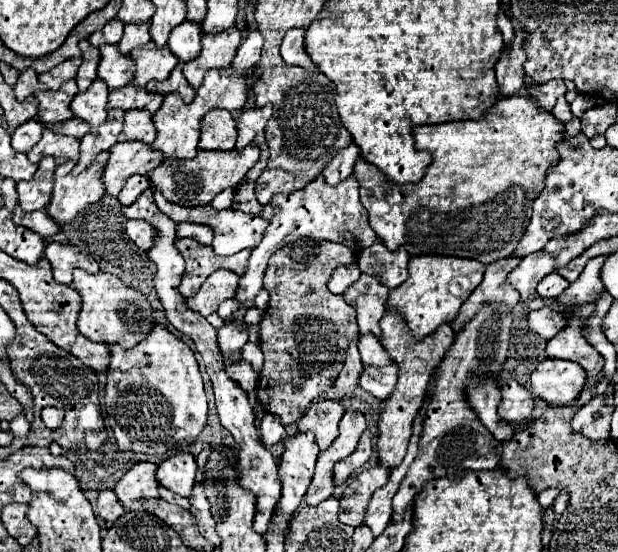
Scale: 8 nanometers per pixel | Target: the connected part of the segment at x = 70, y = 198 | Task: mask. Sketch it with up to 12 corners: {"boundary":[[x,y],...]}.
{"boundary":[[102,152],[84,172],[72,176],[76,162],[54,172],[48,214],[70,222],[104,196]]}

